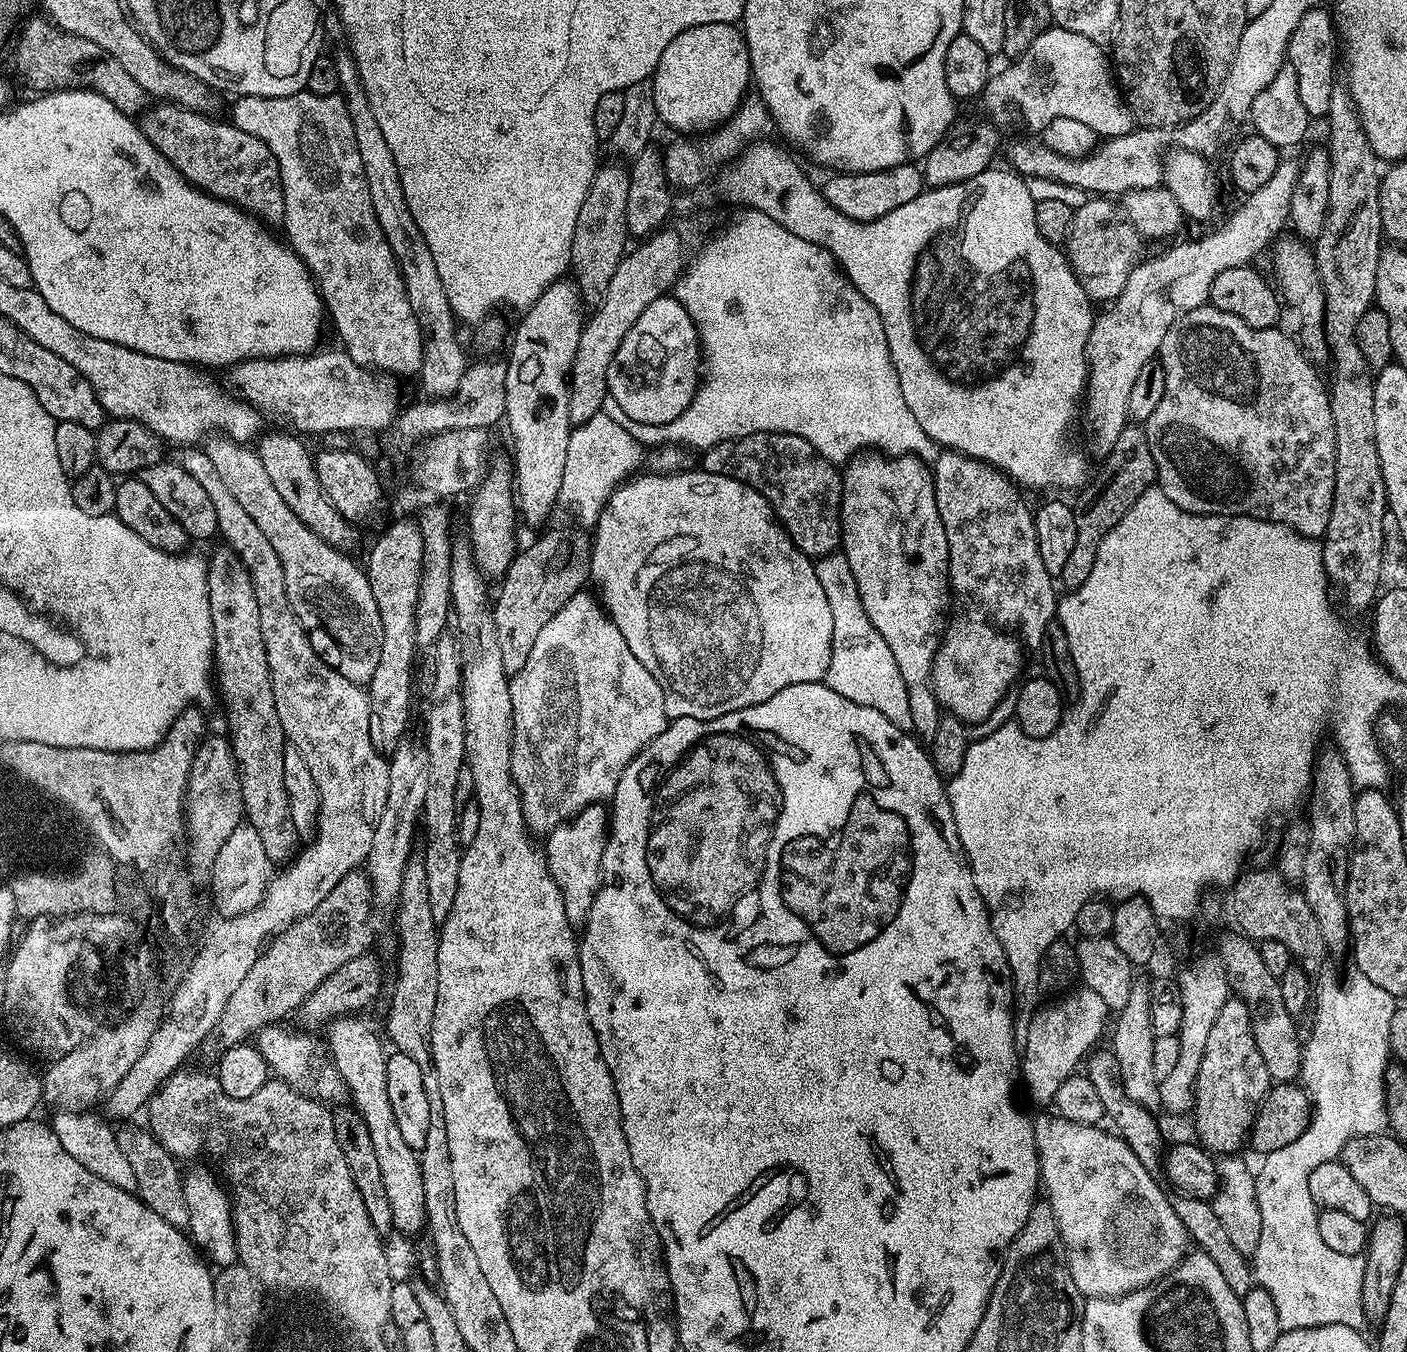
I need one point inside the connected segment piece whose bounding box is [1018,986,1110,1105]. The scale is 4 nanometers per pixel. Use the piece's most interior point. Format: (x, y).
(1059, 1035)

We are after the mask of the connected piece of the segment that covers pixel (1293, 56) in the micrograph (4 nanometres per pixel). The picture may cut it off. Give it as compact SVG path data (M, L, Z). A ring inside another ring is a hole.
M1327 7L1302 14L1302 22L1298 22L1298 26L1294 26L1294 34L1290 34L1286 60L1292 65L1294 74L1298 74L1298 98L1302 98L1302 106L1306 106L1309 117L1327 117L1330 98L1338 87L1338 29L1333 13Z

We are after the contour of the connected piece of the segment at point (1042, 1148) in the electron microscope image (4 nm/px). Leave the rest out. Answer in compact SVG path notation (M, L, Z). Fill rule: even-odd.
M1059 1114L1051 1115L1040 1117L1037 1115L1034 1120L1036 1153L1040 1155L1040 1178L1046 1198L1054 1210L1054 1218L1058 1222L1058 1230L1062 1234L1068 1269L1080 1293L1088 1298L1093 1296L1124 1296L1127 1292L1144 1288L1146 1285L1162 1279L1175 1264L1180 1263L1184 1259L1190 1248L1188 1231L1186 1226L1182 1226L1182 1218L1178 1218L1178 1214L1174 1214L1174 1206L1169 1193L1164 1193L1156 1185L1157 1177L1153 1173L1148 1172L1146 1166L1142 1166L1142 1162L1138 1162L1138 1158L1134 1158L1134 1150L1130 1150L1130 1146L1126 1146L1126 1142L1120 1139L1115 1131L1107 1130L1108 1132L1103 1132L1103 1127L1094 1124L1075 1124L1066 1118L1062 1118Z

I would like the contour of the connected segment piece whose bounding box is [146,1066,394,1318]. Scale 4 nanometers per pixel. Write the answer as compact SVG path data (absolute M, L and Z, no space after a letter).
M183 1066L172 1072L149 1097L146 1105L146 1113L148 1112L146 1127L177 1161L196 1160L199 1156L217 1156L216 1164L220 1167L221 1172L219 1175L222 1177L223 1183L226 1185L226 1192L231 1199L237 1256L243 1254L244 1260L248 1262L248 1267L253 1267L253 1271L256 1271L260 1279L268 1281L268 1284L318 1288L320 1291L324 1291L325 1295L333 1297L344 1312L361 1318L390 1317L390 1290L394 1283L394 1277L392 1277L394 1268L393 1265L384 1263L384 1256L389 1249L381 1251L380 1245L377 1244L382 1235L374 1228L374 1223L367 1214L365 1203L362 1202L357 1187L354 1186L350 1169L346 1166L346 1157L342 1154L341 1147L338 1146L329 1105L304 1096L284 1081L275 1078L267 1080L262 1086L262 1090L250 1094L250 1098L230 1098L222 1091L218 1078L211 1071L199 1072L196 1068L189 1068Z

